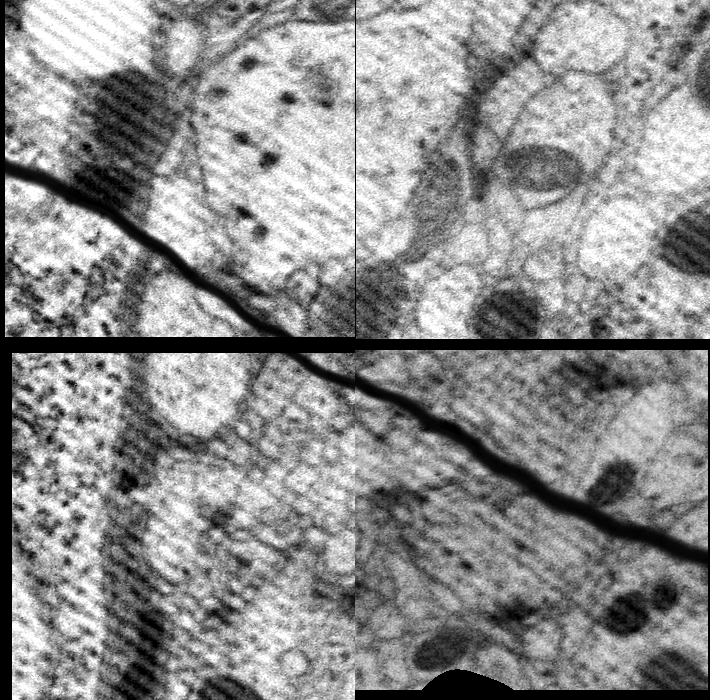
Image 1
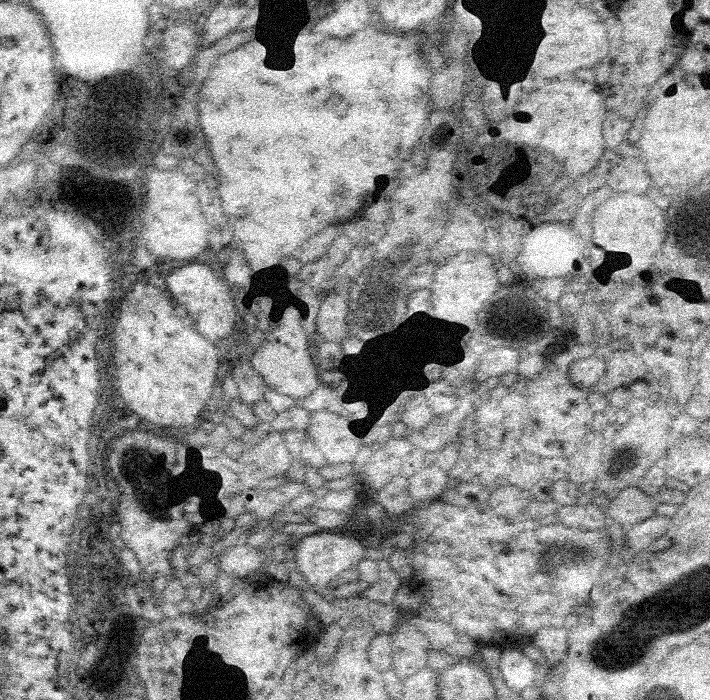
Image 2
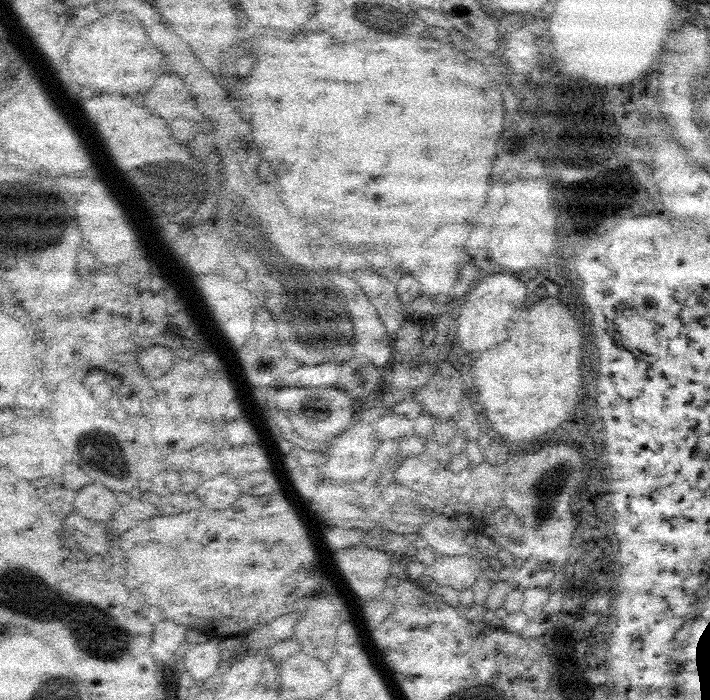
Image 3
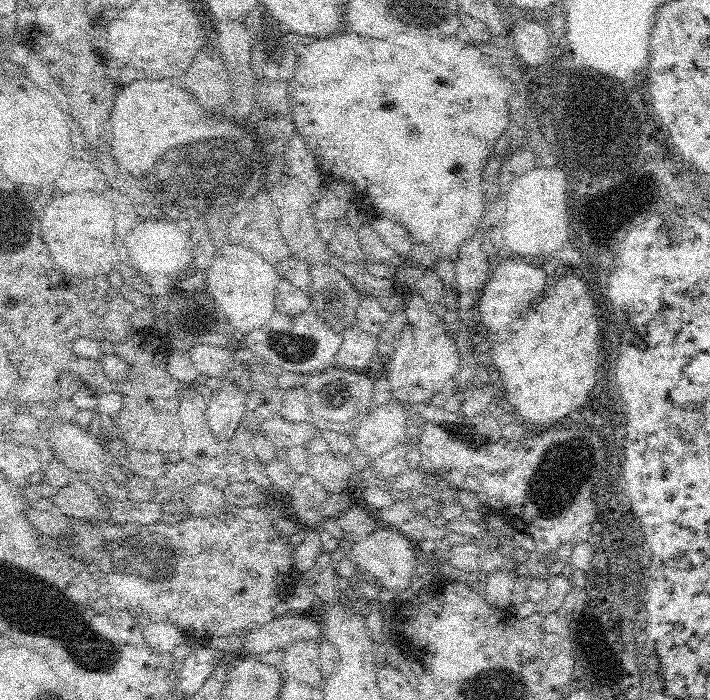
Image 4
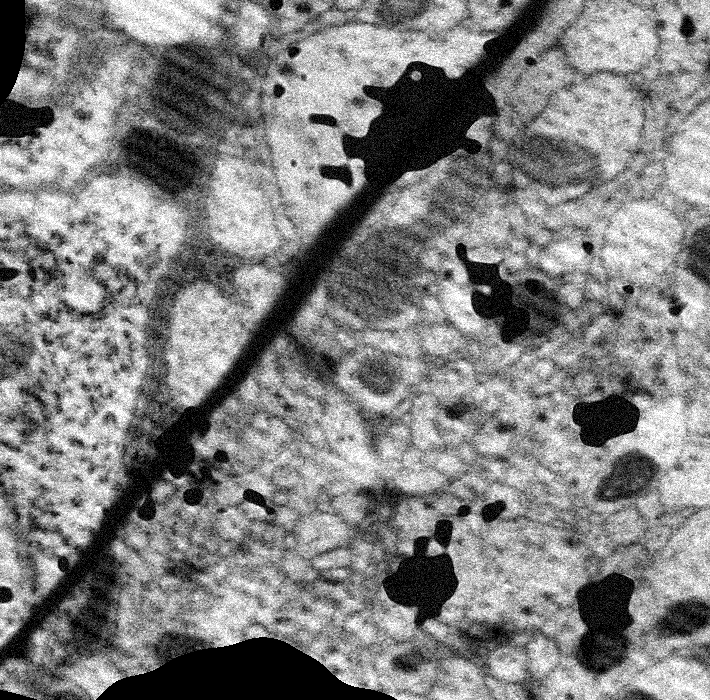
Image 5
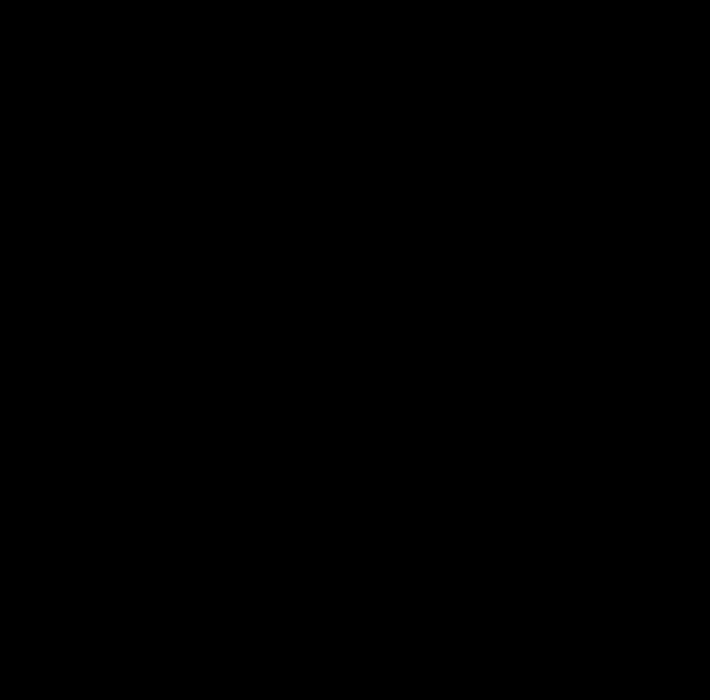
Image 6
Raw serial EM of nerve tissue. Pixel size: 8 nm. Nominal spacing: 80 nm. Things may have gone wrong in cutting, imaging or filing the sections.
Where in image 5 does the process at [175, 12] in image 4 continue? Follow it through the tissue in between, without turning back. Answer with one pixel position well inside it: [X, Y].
[614, 37]

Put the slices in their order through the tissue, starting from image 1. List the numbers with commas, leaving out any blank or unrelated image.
1, 5, 3, 2, 4

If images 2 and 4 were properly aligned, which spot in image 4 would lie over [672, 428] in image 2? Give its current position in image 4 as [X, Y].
[37, 428]

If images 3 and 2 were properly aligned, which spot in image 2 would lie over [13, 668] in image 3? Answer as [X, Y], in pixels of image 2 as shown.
[706, 674]

